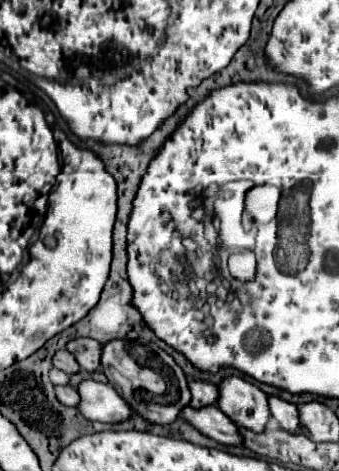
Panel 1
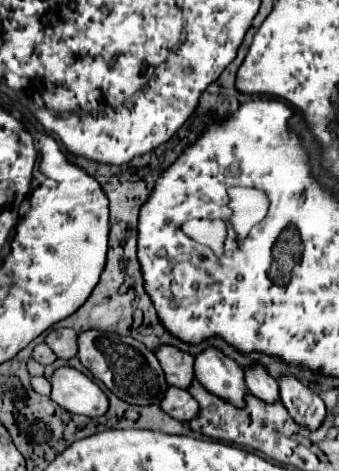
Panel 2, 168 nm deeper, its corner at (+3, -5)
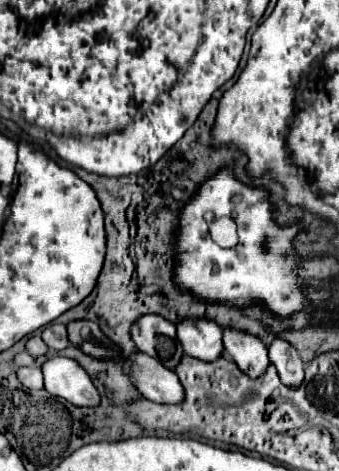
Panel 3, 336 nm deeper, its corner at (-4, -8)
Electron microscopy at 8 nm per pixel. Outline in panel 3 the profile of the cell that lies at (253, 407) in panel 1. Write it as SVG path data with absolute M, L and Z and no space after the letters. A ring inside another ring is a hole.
M179 320L177 340L185 354L199 360L215 360L223 352L221 328L213 320Z

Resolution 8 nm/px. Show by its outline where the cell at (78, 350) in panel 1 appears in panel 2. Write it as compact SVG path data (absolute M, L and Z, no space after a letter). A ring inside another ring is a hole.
M54 329L54 331L48 333L46 343L60 359L68 361L68 359L78 355L76 353L76 349L78 349L76 337L78 337L78 333L74 329Z

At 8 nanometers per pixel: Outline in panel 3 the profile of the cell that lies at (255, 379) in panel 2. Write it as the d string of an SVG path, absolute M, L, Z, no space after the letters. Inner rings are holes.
M223 328L223 348L251 378L261 376L269 364L267 346L249 332L239 332L237 328Z

